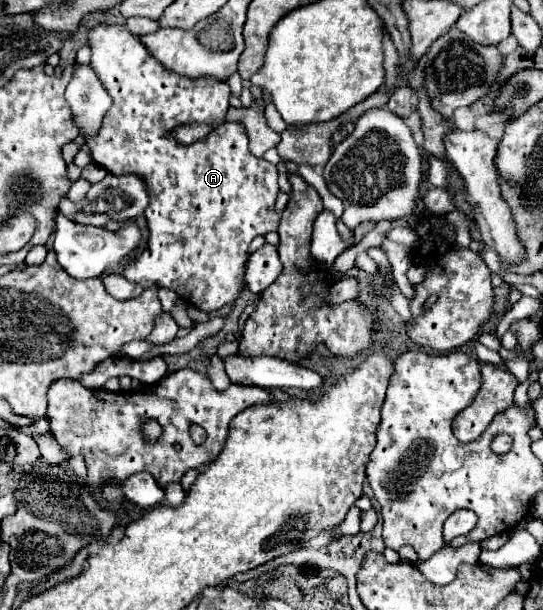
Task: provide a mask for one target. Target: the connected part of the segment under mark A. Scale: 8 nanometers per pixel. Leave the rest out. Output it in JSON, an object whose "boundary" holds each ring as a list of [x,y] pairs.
{"boundary":[[[97,26],[89,32],[89,46],[93,52],[91,68],[113,98],[99,132],[95,136],[87,136],[91,158],[113,176],[139,176],[147,184],[147,194],[151,198],[145,210],[149,226],[147,248],[133,260],[133,264],[125,266],[123,276],[143,288],[169,288],[203,312],[213,312],[225,304],[233,304],[245,288],[245,266],[249,260],[247,248],[251,240],[255,236],[265,236],[279,226],[279,214],[275,212],[275,198],[279,194],[277,168],[249,152],[249,138],[241,126],[217,126],[207,138],[193,146],[183,146],[169,138],[169,132],[177,126],[191,122],[213,124],[223,118],[229,108],[231,94],[227,82],[213,78],[187,78],[171,70],[163,70],[163,66],[147,54],[145,46],[123,26]]]}

